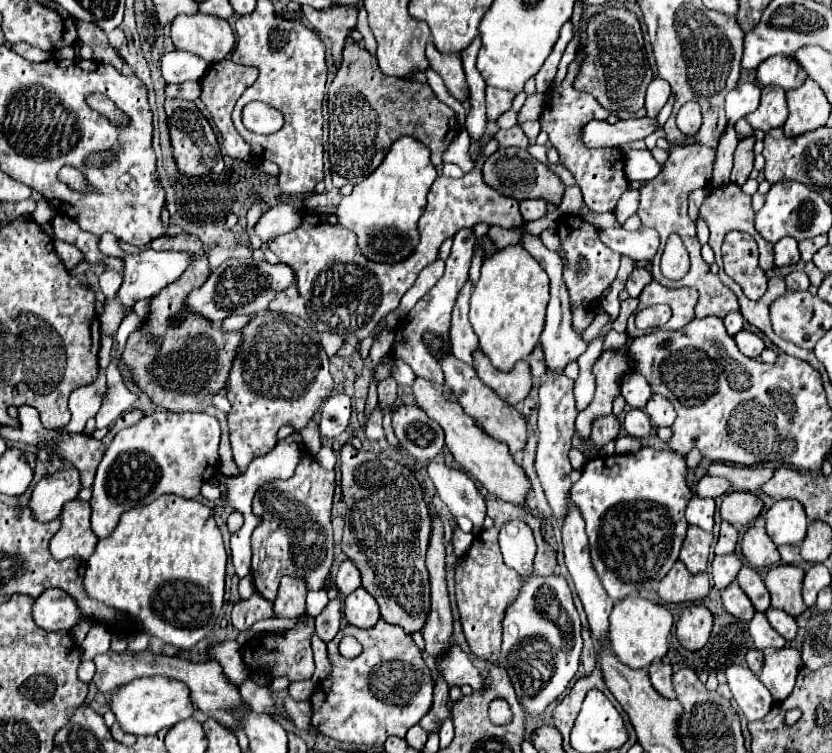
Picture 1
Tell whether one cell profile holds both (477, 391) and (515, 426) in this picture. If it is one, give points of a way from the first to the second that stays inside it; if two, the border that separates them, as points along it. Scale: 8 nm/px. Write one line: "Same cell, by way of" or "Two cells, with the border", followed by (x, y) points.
Same cell, by way of (494, 411)

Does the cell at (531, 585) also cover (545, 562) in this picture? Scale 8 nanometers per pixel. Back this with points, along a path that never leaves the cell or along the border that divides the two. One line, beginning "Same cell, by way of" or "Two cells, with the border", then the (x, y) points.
Two cells, with the border (534, 567), (535, 576), (548, 576), (557, 573)

